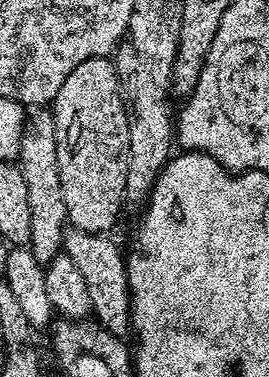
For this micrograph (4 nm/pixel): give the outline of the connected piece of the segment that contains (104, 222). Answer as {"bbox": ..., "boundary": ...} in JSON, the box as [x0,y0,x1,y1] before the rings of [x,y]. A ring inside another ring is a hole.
{"bbox":[50,57,130,234],"boundary":[[[111,57],[82,60],[82,64],[78,64],[78,68],[74,68],[74,72],[70,72],[70,76],[66,76],[62,88],[58,88],[58,96],[50,103],[50,109],[54,116],[54,128],[58,140],[58,176],[62,180],[62,200],[66,200],[68,222],[75,229],[85,230],[91,234],[102,234],[111,231],[111,226],[120,218],[120,209],[126,206],[124,193],[126,192],[126,168],[130,156],[130,131],[126,128],[126,108],[122,108],[122,96],[116,79],[115,61]]]}

